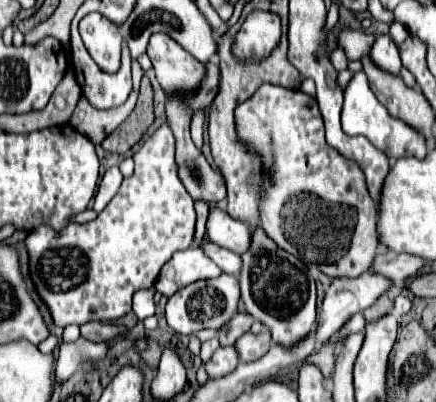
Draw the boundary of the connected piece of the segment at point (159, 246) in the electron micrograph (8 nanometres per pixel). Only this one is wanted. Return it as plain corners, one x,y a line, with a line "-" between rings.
164,123
134,155
134,175
124,179
118,193
104,207
104,211
90,223
70,223
62,231
52,231
42,225
26,237
30,279
38,297
46,303
54,325
66,327
70,323
86,321
114,321
132,309
132,293
144,287
152,287
162,265
182,249
188,249
194,235
194,201
184,189
176,173
174,163
174,133

